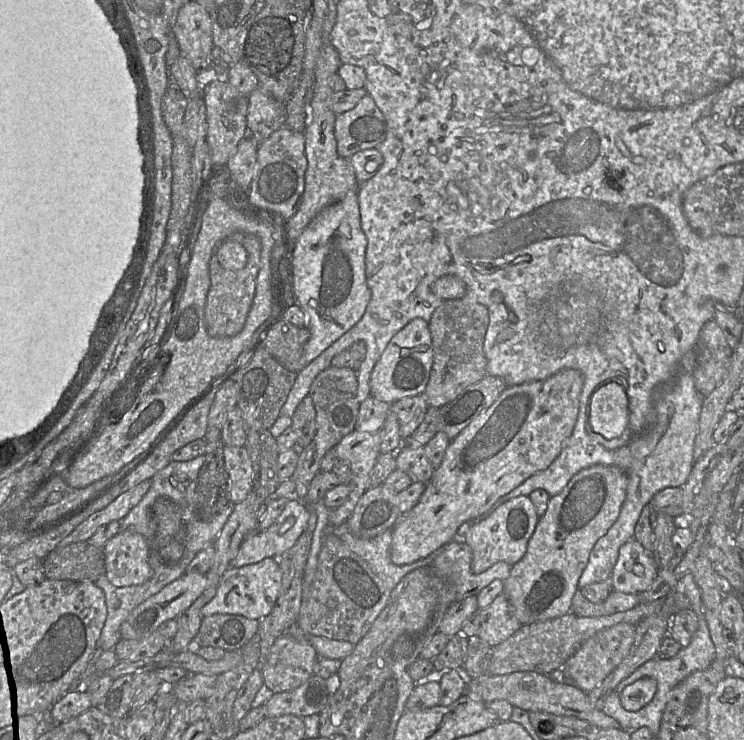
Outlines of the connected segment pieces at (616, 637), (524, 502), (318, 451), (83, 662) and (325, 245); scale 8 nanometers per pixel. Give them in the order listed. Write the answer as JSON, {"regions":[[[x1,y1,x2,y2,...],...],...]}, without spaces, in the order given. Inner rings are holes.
{"regions":[[[619,623,606,628,588,640,567,659,561,668,573,684,584,691,591,692,612,672,628,655,635,638,636,625]],[[518,496,501,504,489,517,470,527,462,541,473,552,472,572,480,574,497,562,506,562,511,566,519,562,527,551,539,518,529,496]],[[330,366,317,375,310,386,309,396,316,410,316,434,311,443,299,450,299,459,292,476,295,483,295,496,304,501,312,479,320,472,324,455,333,449,346,435,355,430,360,402,357,398,357,371,348,367]],[[46,578,39,585,26,587,7,603,4,597,1,624,4,624,4,654,7,657,3,668,25,696,31,709,30,720,36,721,36,712,48,713,56,702,76,687,97,648,106,616,105,595,95,582,90,581]],[[358,190,349,191,340,201,322,210,303,230,291,254,293,287,296,303,307,314,311,336,304,347,305,365,318,357,364,315,371,299,366,278,366,248,368,240,361,227]]]}

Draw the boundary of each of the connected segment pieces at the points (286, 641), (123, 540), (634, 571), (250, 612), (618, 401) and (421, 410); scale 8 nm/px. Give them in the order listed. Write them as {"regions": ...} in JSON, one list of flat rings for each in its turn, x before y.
{"regions":[[[286,633,270,649,262,668,263,682,274,694,293,690,314,673,317,653,309,641,299,642]],[[120,530,102,548,107,579,117,587,141,585,152,577,147,539,134,530]],[[635,538,623,544,612,571,614,591,640,594,647,591,658,576,652,555]],[[265,558,256,564,230,567,222,576,213,599,201,610,204,617,215,614,241,615,248,619,265,618,273,609,282,586,282,571,278,558]],[[608,382,597,388,590,398,588,418,596,434,608,440,620,437,629,421,626,389,616,382]],[[424,395,405,397,390,405,399,421,399,432,404,441,407,441,424,420,429,406]]]}

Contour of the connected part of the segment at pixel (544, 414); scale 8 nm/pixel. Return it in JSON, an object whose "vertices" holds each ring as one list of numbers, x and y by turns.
{"vertices":[[565,369,545,380,529,381,518,385,506,386,497,400,485,412,474,419,454,440,451,441,442,464,434,471,434,474,428,482,418,503,407,514,402,515,399,521,392,528,392,543,390,551,391,561,396,565,406,565,430,556,443,546,458,538,458,529,464,522,481,516,490,510,499,498,511,492,529,477,547,469,558,457,563,446,572,435,579,413,579,402,583,382,583,375,580,371,575,369]]}

